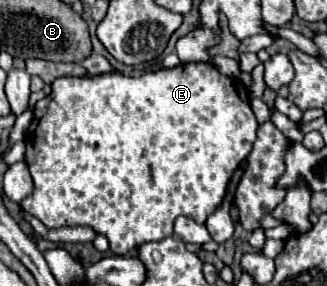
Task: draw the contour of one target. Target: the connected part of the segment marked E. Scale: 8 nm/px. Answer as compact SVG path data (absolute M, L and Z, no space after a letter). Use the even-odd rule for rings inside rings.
M181 63L173 69L161 69L153 73L145 73L141 77L127 77L121 73L107 73L97 77L59 77L51 85L51 95L41 99L33 113L33 123L25 135L27 143L27 155L25 161L29 165L35 189L33 193L21 201L23 211L31 213L39 221L43 221L47 227L75 227L75 225L89 225L97 233L107 235L111 243L111 251L115 255L129 255L135 247L149 243L149 241L161 241L165 237L173 235L173 221L179 215L187 215L197 223L205 223L205 219L223 203L227 183L239 163L251 153L255 133L257 133L257 119L249 105L249 93L241 79L227 77L217 71L213 63Z

